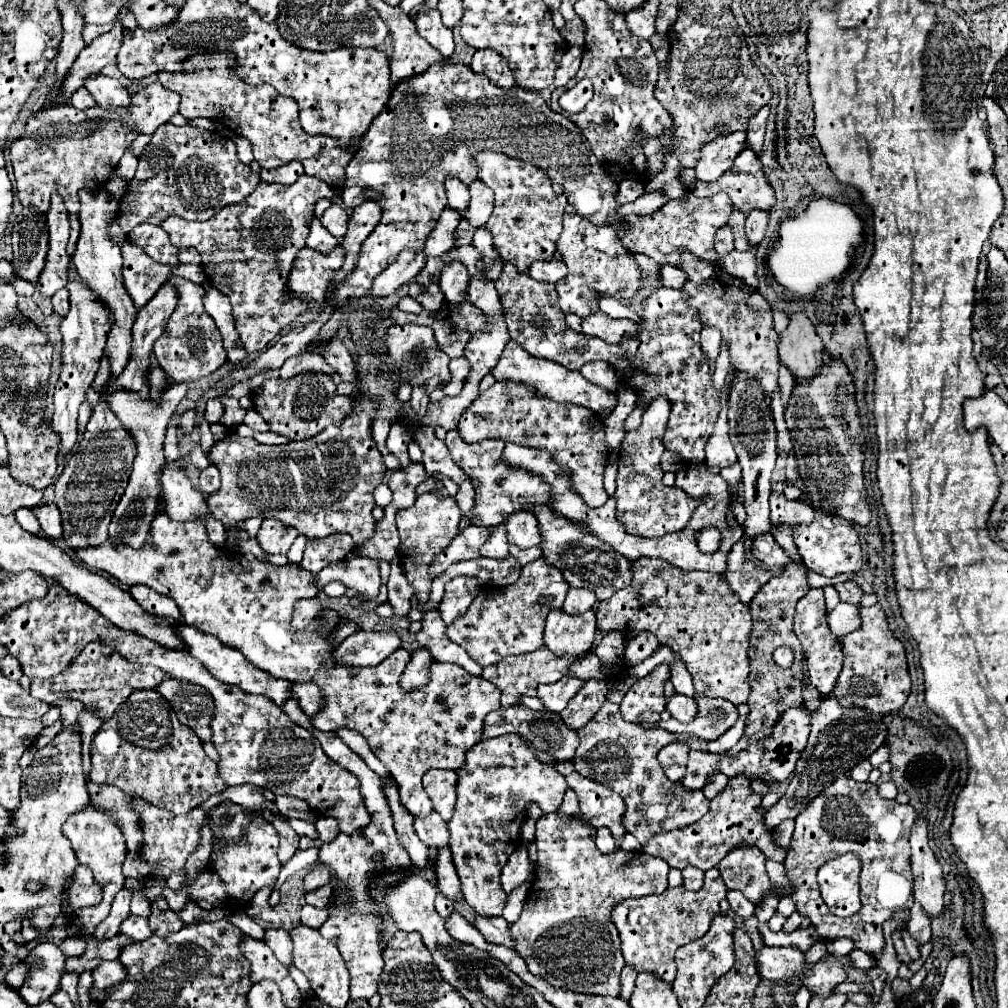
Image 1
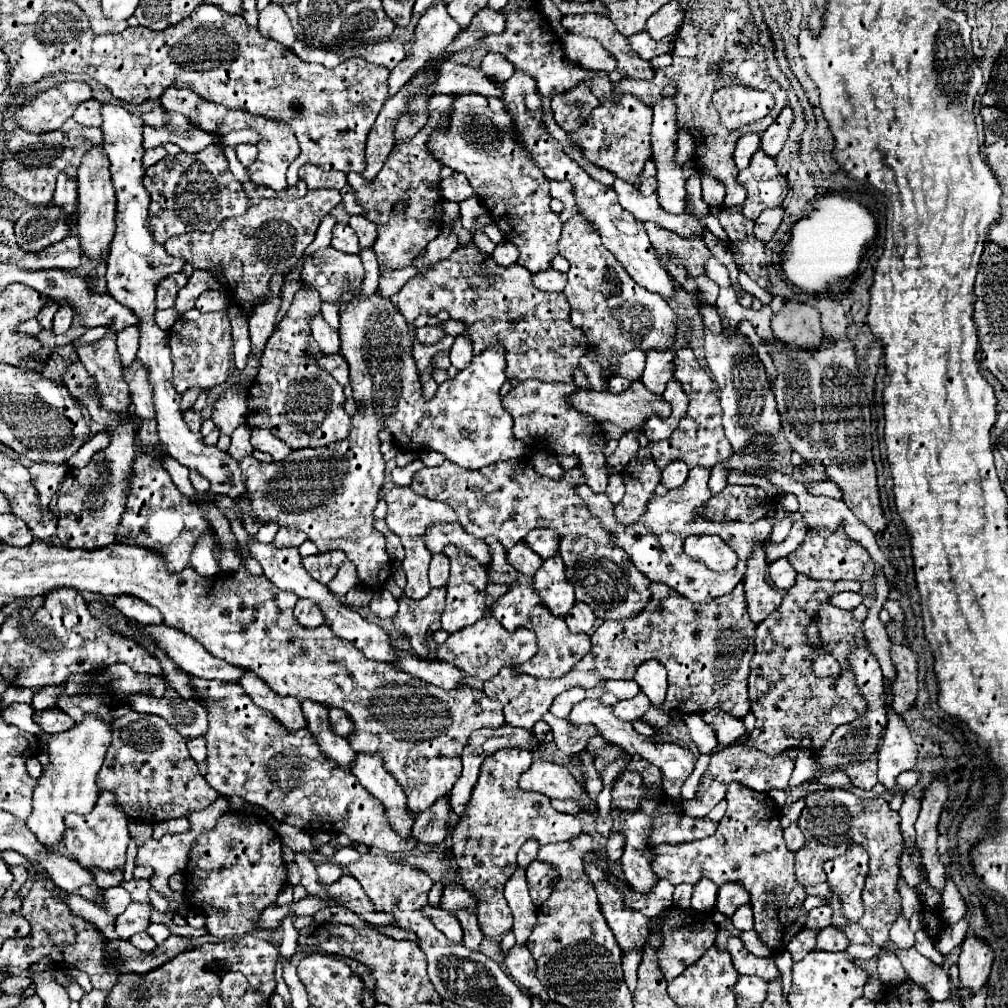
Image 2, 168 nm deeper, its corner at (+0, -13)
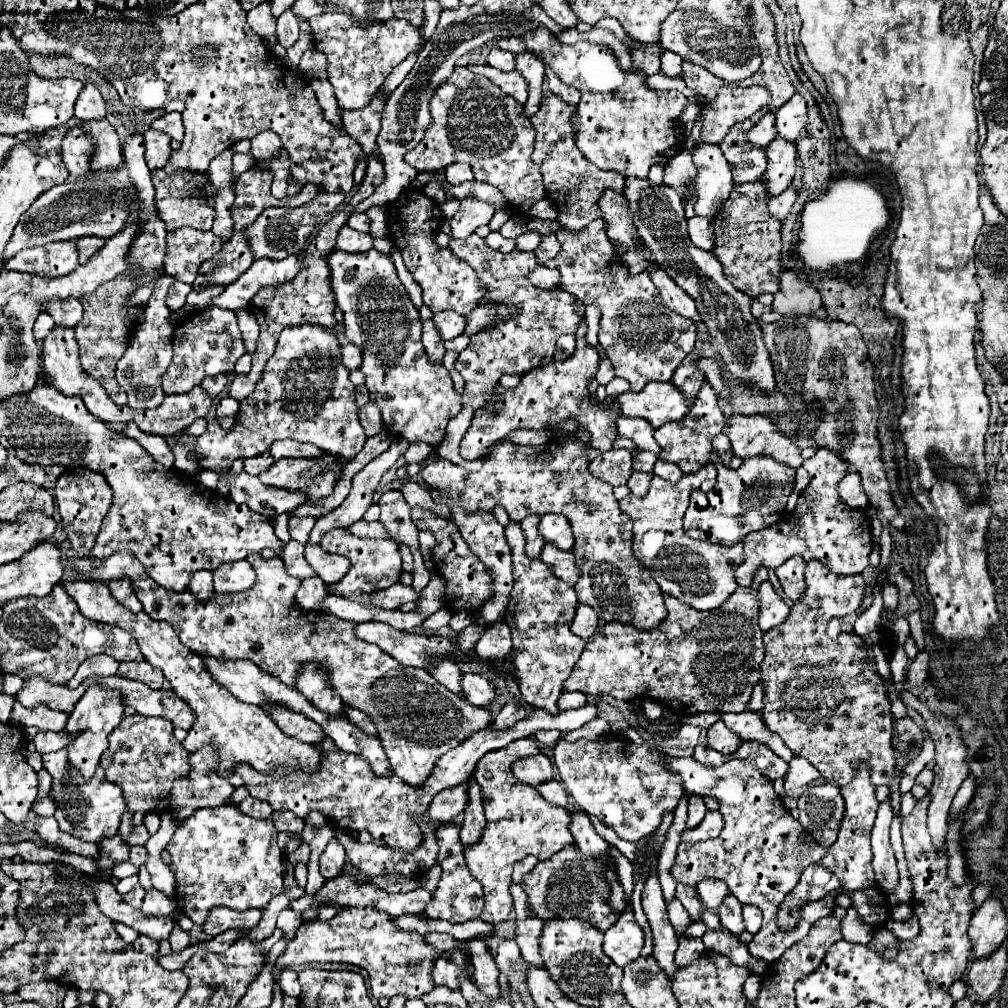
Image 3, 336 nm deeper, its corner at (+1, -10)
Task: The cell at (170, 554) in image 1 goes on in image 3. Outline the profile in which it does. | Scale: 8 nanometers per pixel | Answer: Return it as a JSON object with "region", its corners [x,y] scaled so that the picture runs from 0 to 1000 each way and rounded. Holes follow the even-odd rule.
{"region":[[[113,549],[111,553],[103,553],[103,557],[95,557],[91,551],[81,553],[65,553],[65,563],[69,563],[73,568],[83,570],[87,576],[105,578],[111,574],[127,574],[131,578],[131,584],[139,598],[143,600],[143,606],[155,614],[165,616],[173,622],[179,636],[190,644],[196,650],[210,650],[218,656],[234,656],[234,654],[246,654],[252,656],[258,664],[264,664],[264,668],[276,672],[282,680],[294,680],[296,664],[300,664],[306,658],[321,662],[325,668],[325,680],[331,688],[339,691],[339,697],[343,701],[353,701],[361,705],[375,723],[375,733],[379,735],[379,741],[385,749],[389,765],[403,775],[405,779],[421,779],[421,775],[429,769],[429,763],[433,761],[433,755],[444,747],[444,743],[450,743],[456,739],[456,735],[462,735],[468,727],[482,723],[488,715],[486,703],[476,703],[468,697],[464,697],[460,691],[446,688],[437,680],[433,674],[425,670],[421,664],[413,662],[401,662],[385,648],[381,648],[377,642],[363,638],[351,630],[351,618],[331,612],[327,608],[302,608],[294,600],[294,584],[298,576],[294,572],[288,572],[282,564],[282,557],[278,553],[260,555],[258,551],[246,553],[250,563],[254,564],[254,580],[240,588],[212,588],[206,596],[194,596],[194,592],[185,584],[183,588],[171,588],[163,582],[155,580],[147,568],[143,568],[143,561],[131,553],[131,549]]]}

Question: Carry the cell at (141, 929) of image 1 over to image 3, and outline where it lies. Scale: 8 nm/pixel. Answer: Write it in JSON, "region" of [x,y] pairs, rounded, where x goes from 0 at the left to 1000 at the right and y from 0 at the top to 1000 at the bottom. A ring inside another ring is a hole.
{"region":[[[139,928],[131,938],[133,938],[135,943],[147,945],[147,947],[153,947],[157,943],[157,934],[151,934],[149,930],[143,930],[143,928]]]}

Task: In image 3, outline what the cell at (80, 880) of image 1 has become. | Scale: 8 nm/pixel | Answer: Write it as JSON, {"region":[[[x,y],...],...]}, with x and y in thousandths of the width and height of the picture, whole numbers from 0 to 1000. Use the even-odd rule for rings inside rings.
{"region":[[[137,876],[137,878],[135,878],[135,880],[133,880],[133,882],[131,882],[123,892],[125,892],[125,896],[127,896],[127,898],[131,898],[131,900],[135,900],[135,902],[137,902],[137,900],[141,898],[143,886],[145,886],[145,884],[143,884],[143,882],[141,882],[141,878]]]}

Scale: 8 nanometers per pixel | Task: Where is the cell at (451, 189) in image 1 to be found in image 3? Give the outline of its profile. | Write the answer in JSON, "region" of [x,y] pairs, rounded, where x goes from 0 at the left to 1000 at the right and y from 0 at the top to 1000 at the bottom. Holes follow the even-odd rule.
{"region":[[[448,162],[442,166],[442,178],[446,184],[458,184],[462,180],[470,180],[468,166],[464,162]]]}

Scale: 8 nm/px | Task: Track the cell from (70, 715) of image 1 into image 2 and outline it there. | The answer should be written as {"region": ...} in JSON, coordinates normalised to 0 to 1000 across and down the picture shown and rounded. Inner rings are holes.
{"region":[[[47,702],[47,704],[35,706],[33,714],[41,720],[43,726],[49,726],[49,728],[72,722],[72,714],[68,710],[64,710],[64,706],[61,706],[59,702]]]}

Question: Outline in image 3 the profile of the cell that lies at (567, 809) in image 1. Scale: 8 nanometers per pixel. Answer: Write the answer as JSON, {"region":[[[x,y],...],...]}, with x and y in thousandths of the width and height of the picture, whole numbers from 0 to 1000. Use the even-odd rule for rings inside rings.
{"region":[[[548,773],[548,775],[544,775],[544,777],[538,777],[538,779],[533,781],[533,784],[544,796],[559,802],[563,799],[563,787],[562,787],[558,775],[554,775],[554,773]]]}

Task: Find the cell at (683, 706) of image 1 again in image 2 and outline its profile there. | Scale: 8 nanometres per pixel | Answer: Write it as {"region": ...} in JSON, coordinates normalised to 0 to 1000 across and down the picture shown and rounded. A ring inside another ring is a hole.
{"region":[[[684,708],[684,710],[680,710],[678,714],[680,714],[682,722],[684,722],[686,734],[691,738],[691,742],[695,744],[695,748],[705,746],[705,744],[713,738],[709,724],[707,724],[703,718],[699,718],[693,708]]]}

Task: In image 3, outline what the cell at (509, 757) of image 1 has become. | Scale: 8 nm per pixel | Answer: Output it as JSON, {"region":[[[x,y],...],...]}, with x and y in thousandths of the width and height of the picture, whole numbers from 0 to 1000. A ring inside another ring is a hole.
{"region":[[[514,733],[500,743],[492,743],[480,749],[472,759],[470,771],[478,783],[478,791],[484,791],[484,795],[478,795],[482,820],[472,836],[460,840],[460,850],[468,870],[472,870],[480,880],[480,904],[476,912],[488,918],[494,918],[506,910],[508,890],[504,882],[510,856],[516,854],[520,848],[532,848],[536,854],[540,854],[569,836],[563,822],[565,807],[540,795],[530,781],[518,779],[508,769],[510,755],[514,755],[516,751],[532,749],[534,745],[536,743],[530,733]]]}

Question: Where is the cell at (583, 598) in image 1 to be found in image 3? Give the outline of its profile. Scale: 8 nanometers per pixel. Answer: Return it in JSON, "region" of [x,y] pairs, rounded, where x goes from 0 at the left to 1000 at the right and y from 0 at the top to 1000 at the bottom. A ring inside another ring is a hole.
{"region":[[[575,598],[571,602],[571,610],[569,610],[569,616],[567,616],[565,624],[567,624],[569,630],[573,630],[577,634],[585,634],[593,624],[593,616],[595,614],[591,612],[589,604],[583,604],[583,600]]]}

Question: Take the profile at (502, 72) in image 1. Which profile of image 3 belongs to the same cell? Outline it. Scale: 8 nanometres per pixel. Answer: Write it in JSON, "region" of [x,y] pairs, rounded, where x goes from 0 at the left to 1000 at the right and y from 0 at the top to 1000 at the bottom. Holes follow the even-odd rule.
{"region":[[[490,47],[484,55],[484,64],[492,66],[496,70],[510,70],[510,53]]]}

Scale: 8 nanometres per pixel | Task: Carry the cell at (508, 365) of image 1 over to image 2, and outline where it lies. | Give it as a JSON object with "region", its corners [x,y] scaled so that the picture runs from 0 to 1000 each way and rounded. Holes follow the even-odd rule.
{"region":[[[636,377],[628,379],[628,381],[626,381],[620,389],[616,389],[616,391],[606,391],[606,389],[602,389],[602,387],[598,387],[598,389],[574,387],[574,389],[570,389],[570,391],[566,393],[566,401],[568,401],[574,409],[578,409],[578,411],[590,415],[592,419],[600,419],[600,417],[602,417],[602,419],[606,419],[606,421],[610,421],[610,423],[614,423],[614,425],[620,425],[620,427],[628,427],[628,425],[632,425],[632,423],[638,423],[638,421],[640,421],[644,415],[648,415],[648,413],[652,413],[652,415],[664,415],[664,411],[666,411],[666,401],[664,401],[658,393],[644,389],[644,387],[638,383]]]}

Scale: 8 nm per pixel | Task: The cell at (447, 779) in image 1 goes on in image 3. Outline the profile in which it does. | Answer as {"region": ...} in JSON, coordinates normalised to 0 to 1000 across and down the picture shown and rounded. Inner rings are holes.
{"region":[[[472,930],[472,932],[464,934],[462,938],[466,941],[466,953],[470,957],[472,979],[484,989],[494,989],[494,975],[492,975],[494,961],[492,961],[492,955],[490,955],[490,947],[482,939],[482,934]]]}

